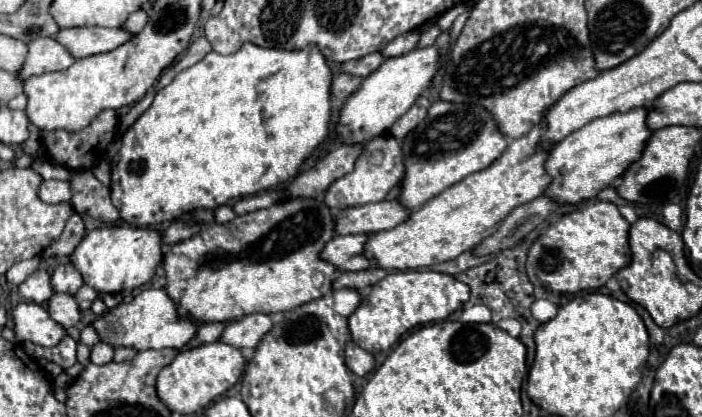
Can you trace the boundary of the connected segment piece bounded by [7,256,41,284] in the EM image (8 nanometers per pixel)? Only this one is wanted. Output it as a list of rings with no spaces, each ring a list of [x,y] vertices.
[[[35,256],[31,260],[23,260],[23,262],[17,262],[9,272],[7,272],[7,280],[11,284],[21,284],[27,276],[31,276],[37,268],[41,266],[41,258]]]

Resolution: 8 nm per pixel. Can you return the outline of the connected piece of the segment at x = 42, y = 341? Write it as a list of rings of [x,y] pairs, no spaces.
[[[23,302],[13,310],[13,320],[15,320],[15,336],[17,342],[33,342],[45,348],[57,346],[65,336],[65,328],[51,320],[49,312],[35,304],[35,302]]]

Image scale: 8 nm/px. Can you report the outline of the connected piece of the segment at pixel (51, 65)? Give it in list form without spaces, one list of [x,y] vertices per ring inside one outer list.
[[[37,38],[29,44],[29,54],[25,60],[25,68],[19,78],[27,80],[35,74],[45,74],[53,70],[65,70],[75,62],[71,52],[61,46],[55,38]]]

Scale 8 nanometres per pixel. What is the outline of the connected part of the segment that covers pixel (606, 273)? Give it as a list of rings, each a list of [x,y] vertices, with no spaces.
[[[592,199],[580,203],[533,242],[527,256],[529,280],[545,290],[551,288],[565,294],[605,286],[615,272],[631,262],[629,226],[613,202]]]

